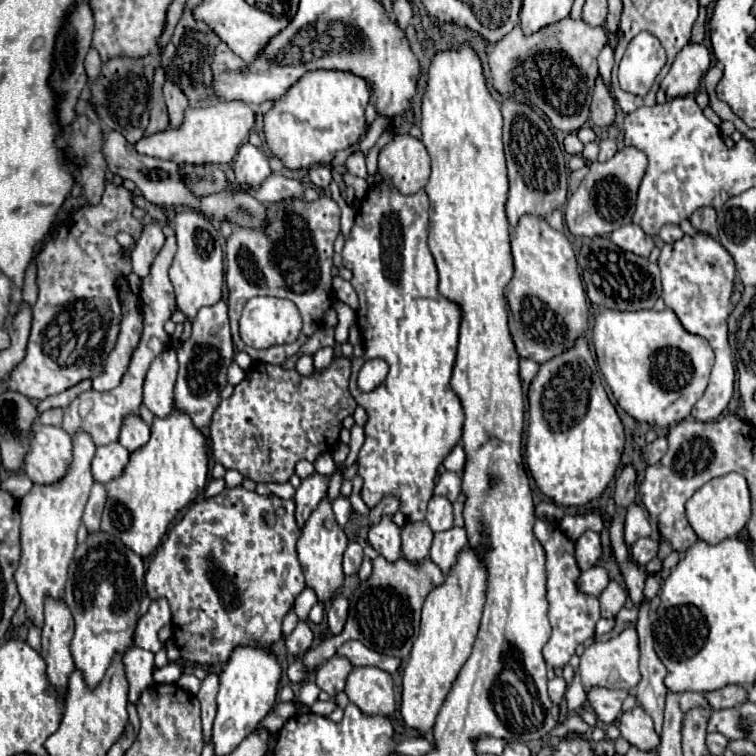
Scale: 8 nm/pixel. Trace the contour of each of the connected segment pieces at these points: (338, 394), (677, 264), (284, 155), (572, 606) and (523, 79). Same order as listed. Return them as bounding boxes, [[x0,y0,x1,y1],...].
[[210,359,356,483],[658,235,736,421],[264,69,370,169],[534,519,600,669],[488,17,606,131]]

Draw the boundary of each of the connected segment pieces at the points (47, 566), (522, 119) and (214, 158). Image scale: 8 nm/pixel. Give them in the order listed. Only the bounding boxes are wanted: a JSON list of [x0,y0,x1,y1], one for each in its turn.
[[16,431,96,627],[502,97,566,227],[134,103,254,165]]

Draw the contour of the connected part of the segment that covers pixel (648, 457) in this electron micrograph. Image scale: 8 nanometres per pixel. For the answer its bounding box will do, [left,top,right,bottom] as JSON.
[642,437,668,465]

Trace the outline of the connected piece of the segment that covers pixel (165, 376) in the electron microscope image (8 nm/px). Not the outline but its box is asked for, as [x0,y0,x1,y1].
[144,349,176,417]

